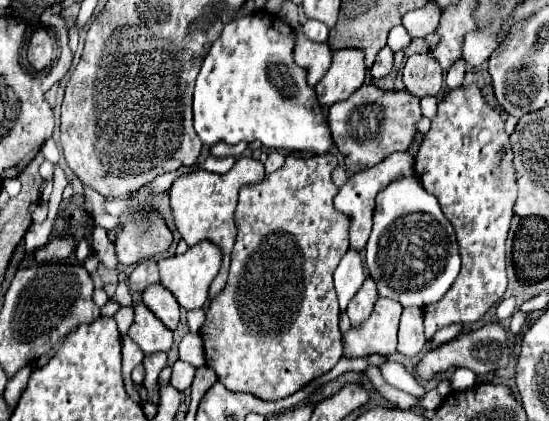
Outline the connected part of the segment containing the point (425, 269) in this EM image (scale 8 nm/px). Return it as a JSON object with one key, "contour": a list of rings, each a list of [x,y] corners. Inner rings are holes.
{"contour":[[[415,175],[405,176],[401,180],[393,180],[393,184],[389,184],[385,190],[381,190],[377,194],[373,232],[369,236],[365,250],[367,250],[365,262],[371,272],[371,278],[377,282],[379,294],[385,298],[397,300],[401,306],[425,308],[427,304],[441,300],[461,268],[453,226],[449,224],[449,220],[445,216],[441,216],[437,198],[433,194],[425,192],[425,188]]]}

